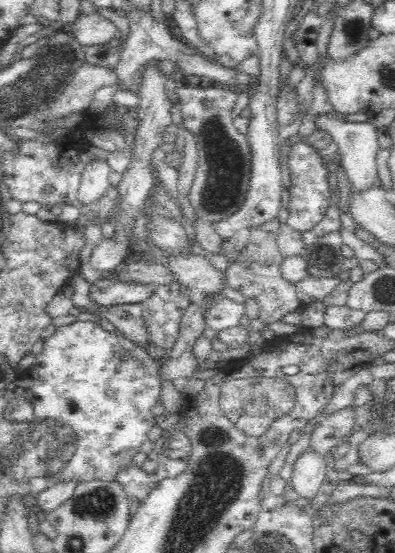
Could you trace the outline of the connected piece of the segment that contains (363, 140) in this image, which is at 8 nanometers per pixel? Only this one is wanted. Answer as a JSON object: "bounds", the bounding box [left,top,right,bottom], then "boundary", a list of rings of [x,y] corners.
{"bounds":[314,113,379,190],"boundary":[[[321,113],[314,120],[316,128],[326,130],[333,140],[338,144],[338,153],[341,156],[341,167],[346,172],[350,186],[355,190],[363,190],[371,186],[377,180],[377,164],[375,163],[375,152],[379,150],[377,143],[377,131],[371,122],[350,122],[345,119],[337,119],[329,114]]]}

